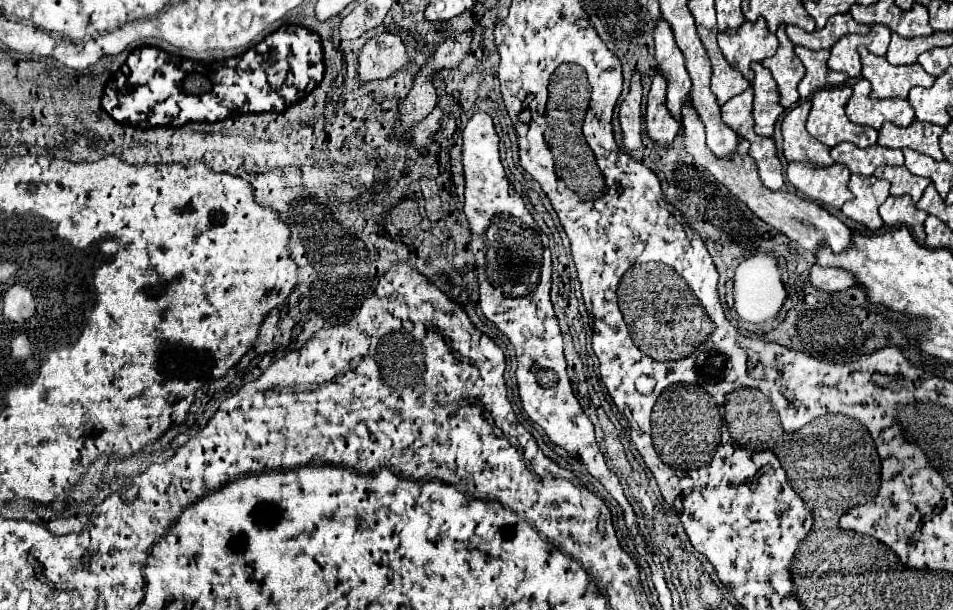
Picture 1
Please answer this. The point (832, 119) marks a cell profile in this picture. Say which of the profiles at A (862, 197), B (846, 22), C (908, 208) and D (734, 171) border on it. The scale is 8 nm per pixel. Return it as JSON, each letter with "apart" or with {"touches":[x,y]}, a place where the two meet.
{"A":"apart","B":"apart","C":"apart","D":"apart"}

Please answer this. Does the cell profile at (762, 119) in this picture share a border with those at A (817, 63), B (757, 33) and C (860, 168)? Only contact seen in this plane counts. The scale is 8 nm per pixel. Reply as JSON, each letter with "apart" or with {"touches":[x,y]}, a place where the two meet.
{"A":"apart","B":{"touches":[753,70]},"C":"apart"}

